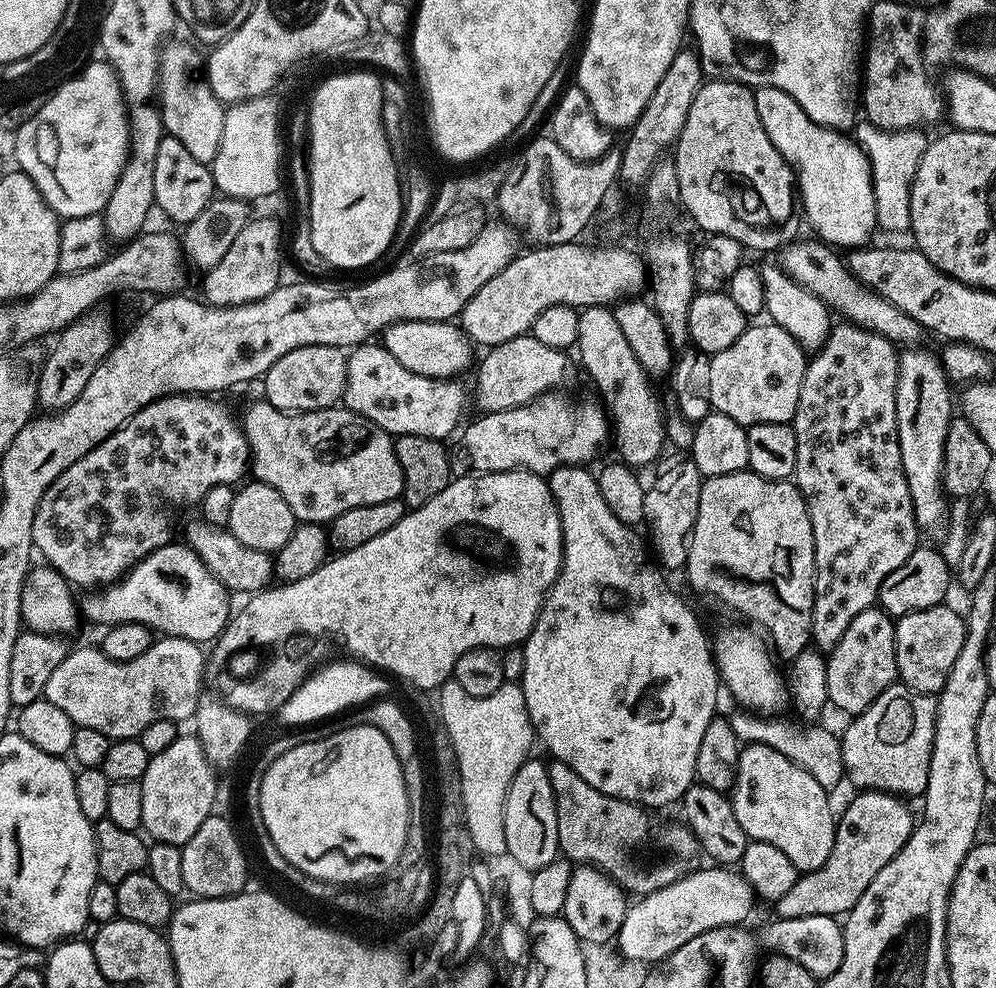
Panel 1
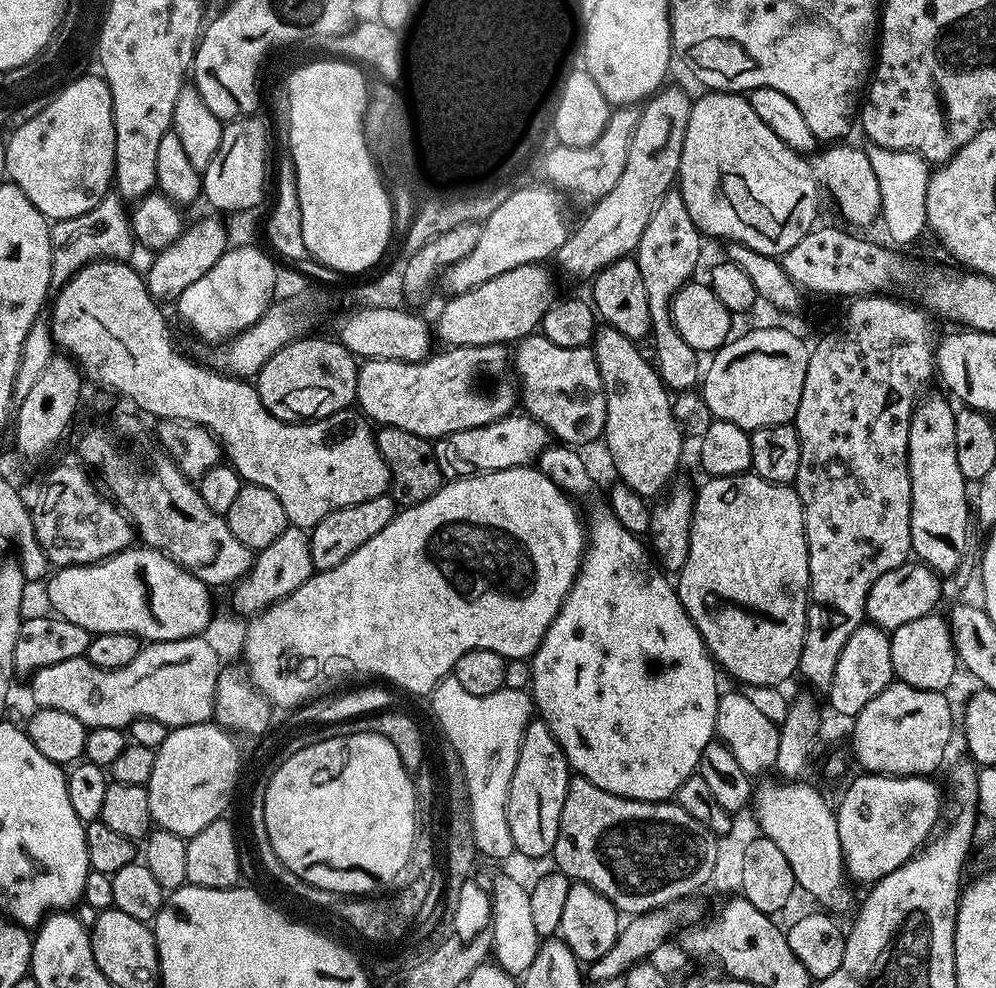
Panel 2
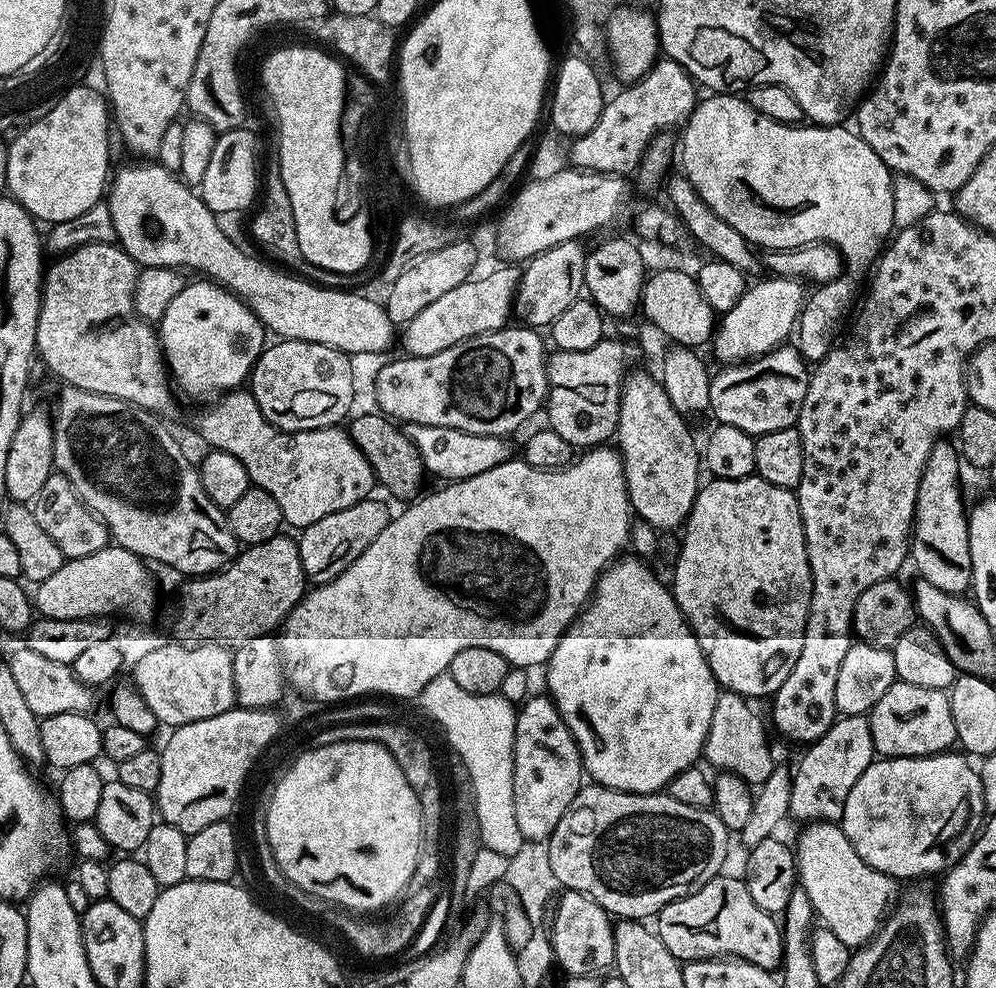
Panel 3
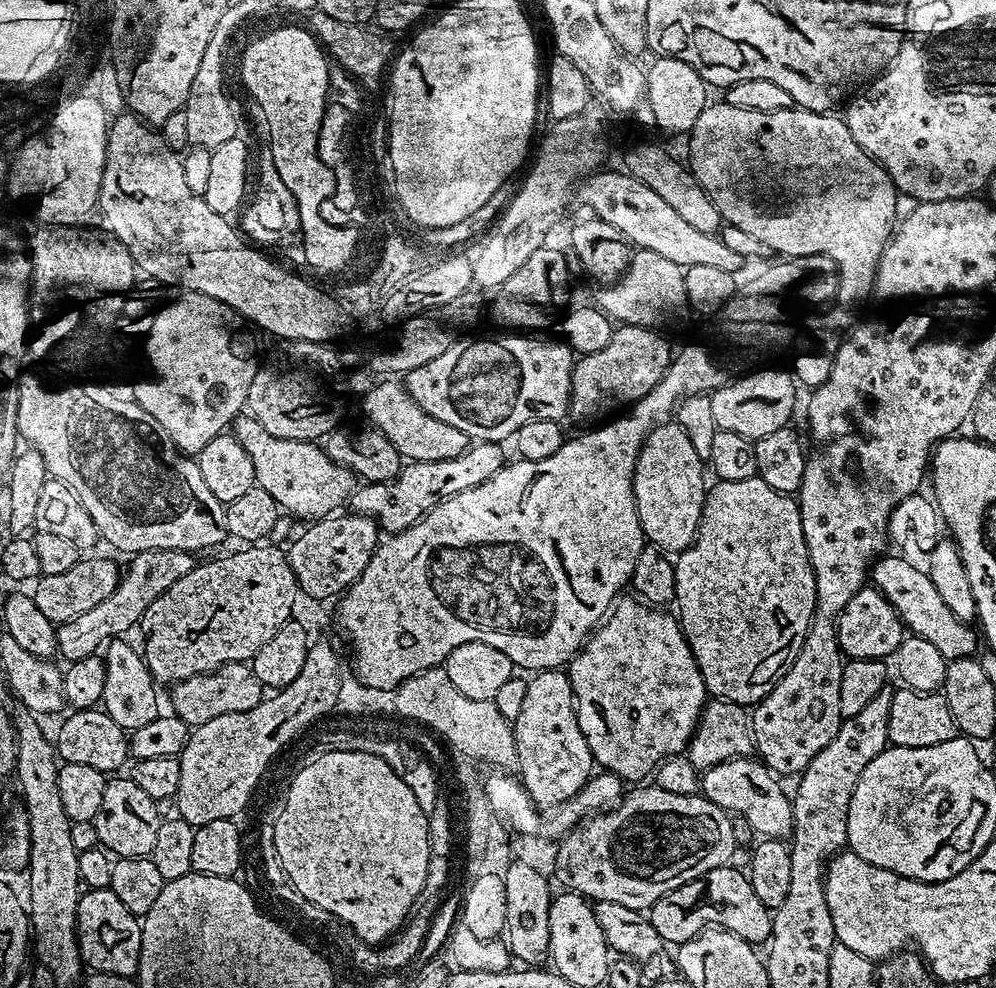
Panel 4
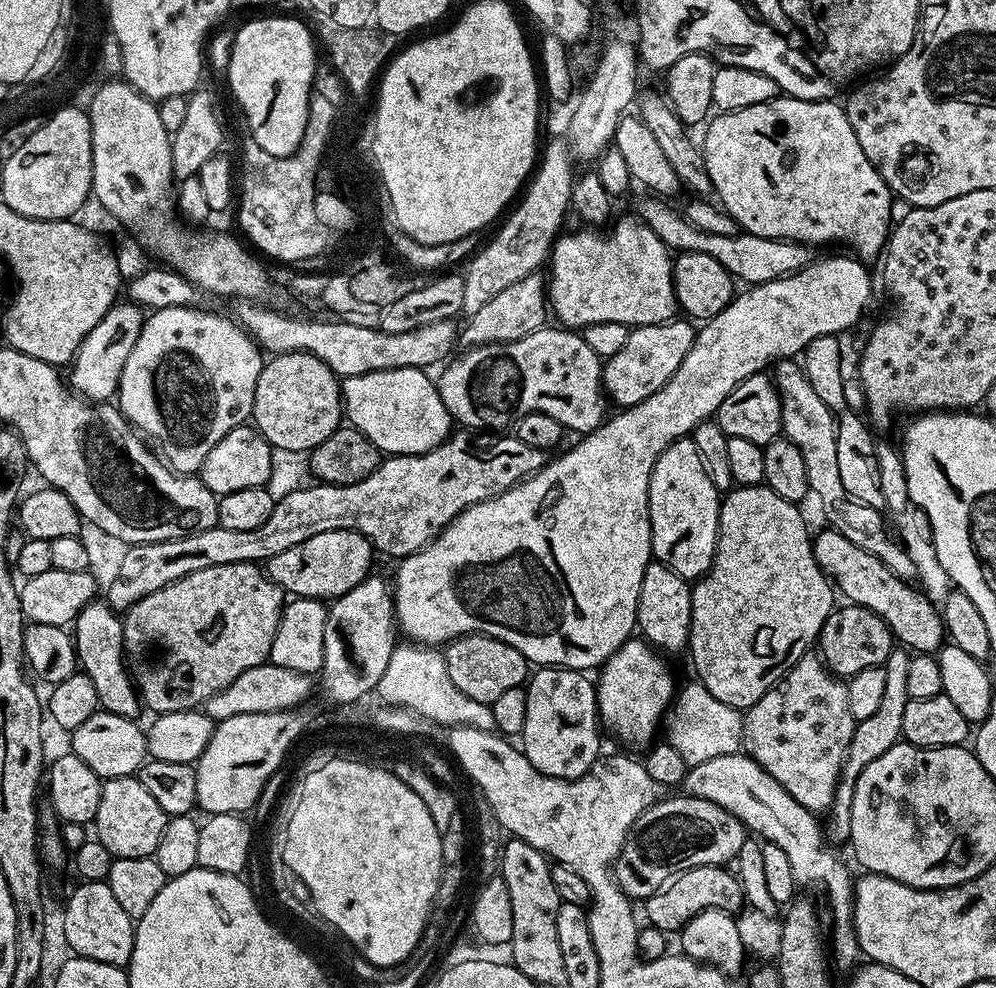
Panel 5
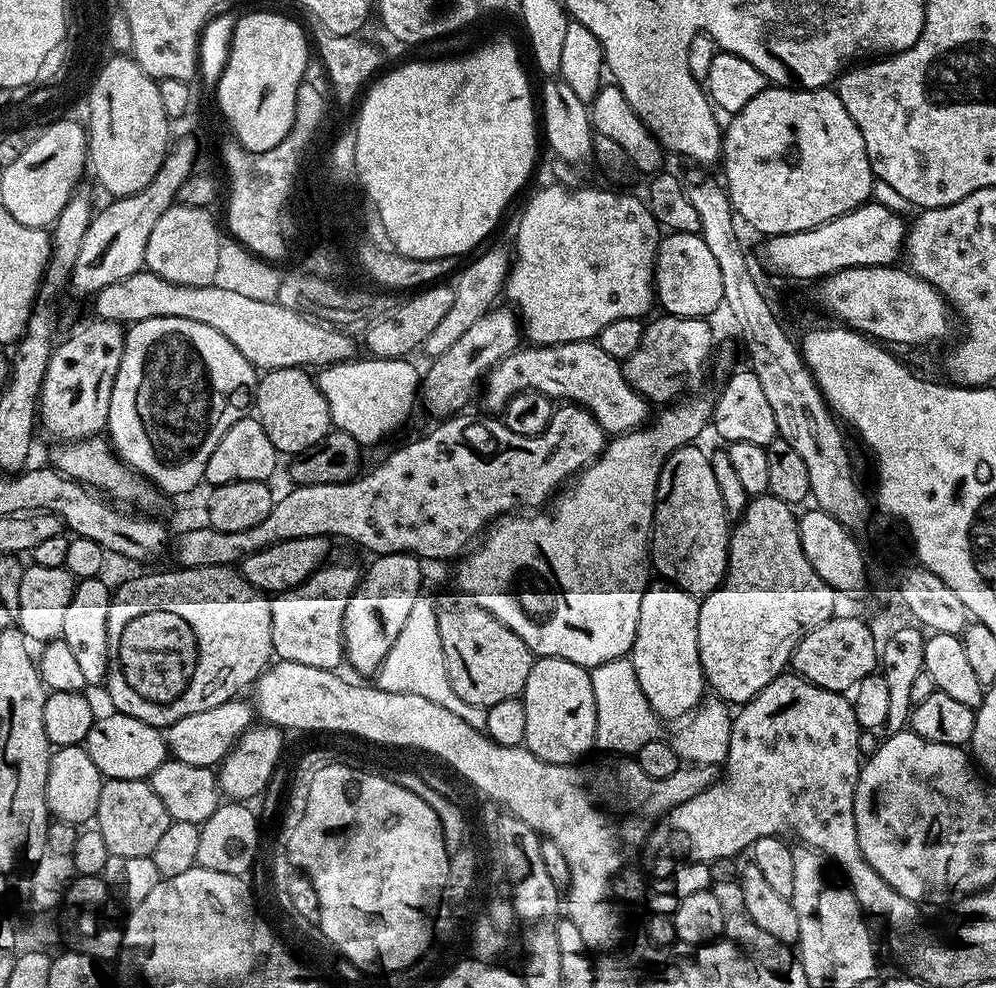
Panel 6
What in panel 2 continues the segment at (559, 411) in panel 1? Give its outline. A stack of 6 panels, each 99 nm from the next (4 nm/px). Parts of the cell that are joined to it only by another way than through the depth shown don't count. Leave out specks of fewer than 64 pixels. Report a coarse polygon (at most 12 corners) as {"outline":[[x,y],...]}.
{"outline":[[527,414],[437,439],[445,477],[531,465],[550,433]]}

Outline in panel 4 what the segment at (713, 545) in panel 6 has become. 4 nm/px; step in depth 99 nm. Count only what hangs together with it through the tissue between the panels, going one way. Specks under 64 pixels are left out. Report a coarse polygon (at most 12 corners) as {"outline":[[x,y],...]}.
{"outline":[[675,422],[644,439],[634,498],[647,543],[686,551],[705,461]]}

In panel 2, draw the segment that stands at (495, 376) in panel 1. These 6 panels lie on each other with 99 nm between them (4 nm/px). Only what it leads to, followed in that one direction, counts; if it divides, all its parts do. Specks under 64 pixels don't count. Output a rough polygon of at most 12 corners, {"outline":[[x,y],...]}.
{"outline":[[543,334],[514,348],[523,411],[559,443],[592,444],[606,394],[591,347]]}

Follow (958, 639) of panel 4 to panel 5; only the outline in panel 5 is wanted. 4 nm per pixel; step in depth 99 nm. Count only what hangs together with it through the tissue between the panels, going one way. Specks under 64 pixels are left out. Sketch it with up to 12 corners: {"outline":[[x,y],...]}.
{"outline":[[833,530],[812,553],[847,603],[916,654],[945,643],[919,587]]}

